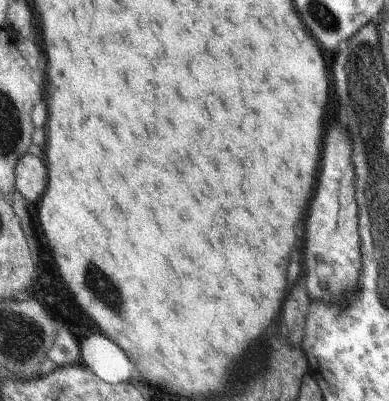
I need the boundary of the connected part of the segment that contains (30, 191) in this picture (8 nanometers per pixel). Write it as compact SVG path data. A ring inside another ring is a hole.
M27 154L18 168L18 190L27 200L40 202L46 196L50 184L50 170L48 164L36 156Z

